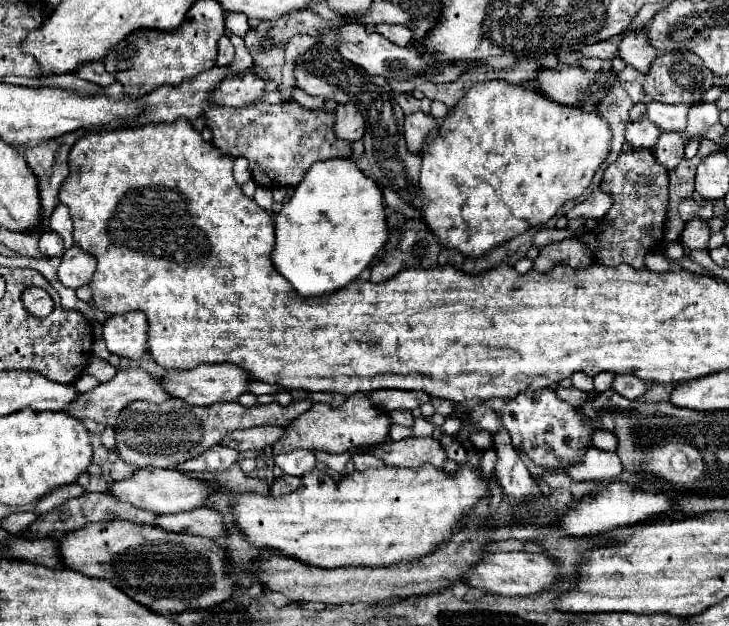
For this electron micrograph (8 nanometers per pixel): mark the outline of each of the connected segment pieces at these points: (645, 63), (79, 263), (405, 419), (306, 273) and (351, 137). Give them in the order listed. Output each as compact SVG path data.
M637 29L637 31L625 31L621 35L617 55L625 63L633 65L637 71L647 73L649 71L649 65L657 57L657 49L649 43L647 31L645 29Z
M73 245L71 249L67 249L63 253L57 277L65 287L79 289L91 281L91 277L95 273L95 265L97 265L97 261L93 261L93 257L89 257L87 253L81 253L81 249L77 249L77 245Z
M391 411L391 413L387 413L387 415L389 415L389 419L391 419L393 423L405 425L405 427L413 427L415 417L413 417L411 411Z
M327 159L309 169L289 203L275 217L273 265L301 297L321 297L355 281L387 241L383 195L371 177L365 177L353 159Z
M353 103L339 105L337 111L337 121L335 121L335 133L337 137L345 141L359 141L365 133L365 119L359 113L359 109Z

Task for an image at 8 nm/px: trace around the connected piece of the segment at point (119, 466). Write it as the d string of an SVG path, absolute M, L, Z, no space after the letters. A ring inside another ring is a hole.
M117 459L117 461L113 461L111 467L109 467L109 475L111 475L115 481L119 481L119 479L125 479L125 477L131 477L131 475L133 475L133 469L131 469L129 465L125 465L121 459Z

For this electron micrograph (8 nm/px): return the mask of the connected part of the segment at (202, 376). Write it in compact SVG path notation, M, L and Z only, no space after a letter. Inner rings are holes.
M221 363L221 365L197 365L195 369L189 369L189 371L185 369L167 371L161 383L165 387L165 393L189 405L213 405L213 403L237 401L237 397L247 391L247 385L251 383L251 379L243 369L237 369L235 365L229 365L229 363Z

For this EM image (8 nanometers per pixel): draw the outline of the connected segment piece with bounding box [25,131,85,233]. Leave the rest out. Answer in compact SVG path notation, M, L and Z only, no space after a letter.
M85 131L67 133L53 141L45 141L33 149L25 151L25 161L33 169L39 183L39 201L41 201L41 225L27 233L43 233L49 229L49 215L57 207L59 187L67 177L67 155L73 143L83 137Z

